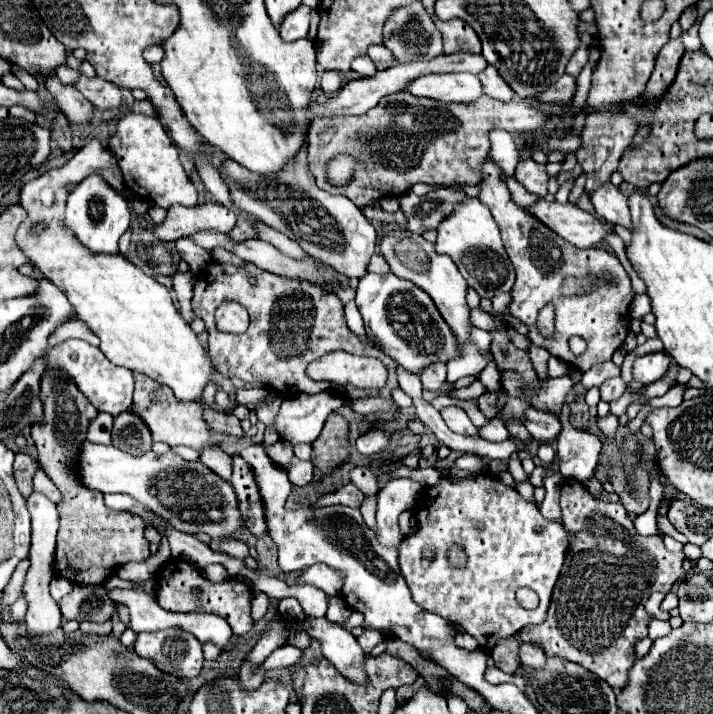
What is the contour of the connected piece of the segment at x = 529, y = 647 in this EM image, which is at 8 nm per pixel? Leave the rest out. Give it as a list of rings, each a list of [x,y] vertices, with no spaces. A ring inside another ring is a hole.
[[[520,644],[520,662],[530,668],[542,668],[544,666],[544,652],[542,648],[536,648],[536,644]]]

